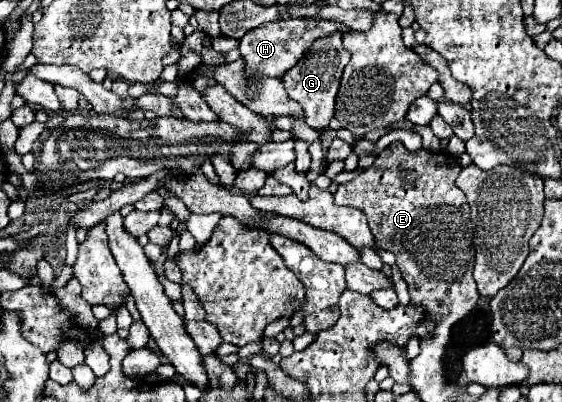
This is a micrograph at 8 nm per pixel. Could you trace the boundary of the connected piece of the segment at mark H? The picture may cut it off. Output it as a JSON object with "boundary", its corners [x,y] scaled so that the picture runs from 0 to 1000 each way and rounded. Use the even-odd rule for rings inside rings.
{"boundary":[[[509,45],[466,60],[463,70],[448,70],[448,80],[438,80],[423,104],[423,124],[431,134],[431,149],[438,159],[434,184],[438,189],[477,189],[477,194],[502,194],[505,179],[523,169],[541,129],[555,114],[559,100],[587,90],[594,80],[623,80],[609,60],[598,60],[594,50],[559,50],[559,45]]]}

